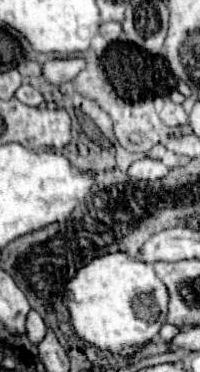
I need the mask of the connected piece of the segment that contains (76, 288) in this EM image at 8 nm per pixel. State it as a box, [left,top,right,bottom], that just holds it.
[66,252,168,356]

